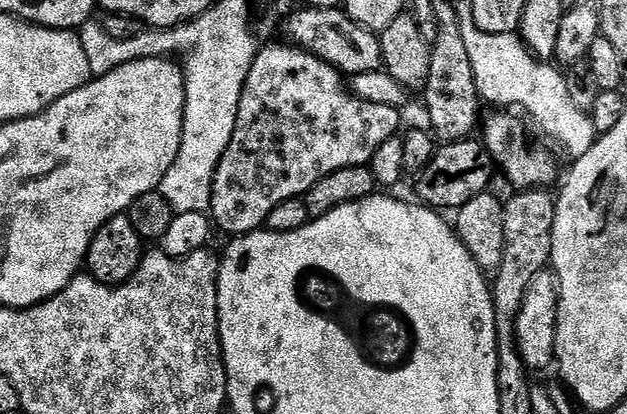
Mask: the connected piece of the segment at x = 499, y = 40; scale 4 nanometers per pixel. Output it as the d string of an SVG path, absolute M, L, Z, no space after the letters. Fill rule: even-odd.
M472 20L462 21L461 27L463 40L467 40L467 52L471 52L471 68L475 72L480 101L490 102L493 108L522 110L517 112L524 115L530 123L533 121L559 149L566 150L570 159L582 158L599 135L595 132L589 115L579 112L578 106L567 93L564 73L556 65L534 58L516 33L488 34Z

